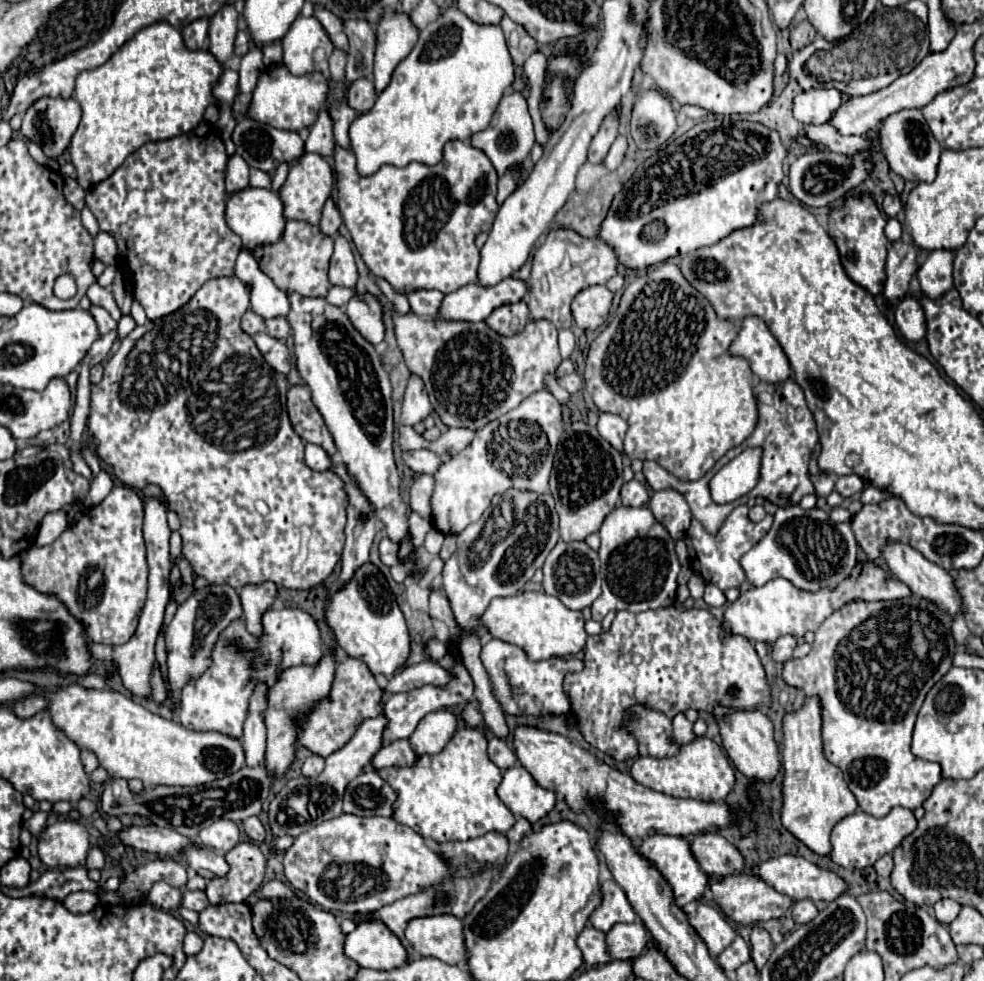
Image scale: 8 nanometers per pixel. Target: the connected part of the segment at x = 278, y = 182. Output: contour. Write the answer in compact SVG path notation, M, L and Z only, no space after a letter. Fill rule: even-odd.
M280 164L276 170L274 170L274 174L272 174L272 190L274 192L278 192L280 190L280 186L284 184L284 180L286 180L286 174L288 174L288 164Z

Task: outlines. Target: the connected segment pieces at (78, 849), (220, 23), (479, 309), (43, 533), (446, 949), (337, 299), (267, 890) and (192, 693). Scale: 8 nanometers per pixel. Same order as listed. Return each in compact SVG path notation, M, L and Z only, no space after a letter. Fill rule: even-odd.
M58 820L50 824L38 842L40 860L50 868L74 868L86 864L90 834L84 824Z
M226 4L224 8L220 8L212 20L210 20L210 28L208 28L208 52L220 62L224 64L234 50L234 38L236 38L236 28L238 26L238 12L234 10L232 4Z
M506 278L492 288L466 284L442 298L436 318L480 322L480 320L486 320L494 308L506 302L522 300L526 292L528 292L526 282L516 278Z
M64 510L48 512L40 522L36 546L46 546L46 544L54 542L66 528L68 528L68 514Z
M442 914L414 918L410 924L406 924L404 936L422 956L432 956L446 964L462 964L468 958L464 948L462 922L456 916Z
M332 286L332 288L328 290L328 294L326 294L326 300L328 300L330 304L334 304L334 306L342 306L342 304L346 304L346 302L352 298L352 294L354 294L354 290L350 290L350 288Z
M270 880L268 884L264 884L264 888L260 892L250 896L250 904L254 904L258 898L286 898L286 896L292 898L294 892L286 884L282 884L280 880Z
M282 608L282 610L266 610L262 614L262 636L254 638L246 632L246 620L238 618L226 630L220 632L218 642L210 652L210 666L198 680L190 680L180 694L180 724L194 732L220 732L230 738L242 738L242 724L246 720L250 692L254 692L254 684L266 684L268 690L278 680L280 672L292 666L314 666L322 658L322 638L316 622L310 614L298 608Z

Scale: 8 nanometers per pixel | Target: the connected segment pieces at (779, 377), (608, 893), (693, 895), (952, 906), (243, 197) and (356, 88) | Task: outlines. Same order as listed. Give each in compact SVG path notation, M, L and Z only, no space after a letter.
M748 316L742 320L742 330L732 342L730 352L748 358L752 372L762 382L778 384L792 378L792 368L782 346L772 336L764 320L756 316Z
M602 882L602 904L598 904L598 908L590 914L590 924L596 930L608 932L614 924L618 922L634 922L636 912L630 906L624 890L614 882Z
M654 834L650 838L646 838L640 846L638 846L638 852L640 856L648 858L656 868L658 872L666 878L666 882L670 884L672 888L672 894L674 894L674 902L678 906L684 906L692 900L698 900L702 896L702 892L706 890L706 884L708 884L708 876L700 870L696 858L692 856L690 852L690 842L686 838L678 838L678 836L664 836L664 834Z
M940 900L934 904L934 912L936 912L936 920L942 922L942 924L950 924L958 912L960 912L960 904L954 902L954 900Z
M244 188L244 190L238 190L238 192L232 192L226 200L226 224L232 232L236 232L240 238L242 238L242 246L246 250L254 250L256 246L260 244L272 244L272 242L278 242L278 238L282 236L284 232L284 216L282 216L282 202L280 198L272 192L272 190L266 190L266 188Z
M368 78L362 80L354 80L350 84L348 90L348 104L358 112L368 112L376 102L376 90L374 90L374 82Z

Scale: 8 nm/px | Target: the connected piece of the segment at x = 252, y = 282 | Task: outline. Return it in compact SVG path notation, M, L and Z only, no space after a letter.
M242 250L238 254L234 272L250 288L250 302L256 314L260 314L262 318L276 318L288 314L288 294L274 286L274 282L258 268L258 262L250 252Z

